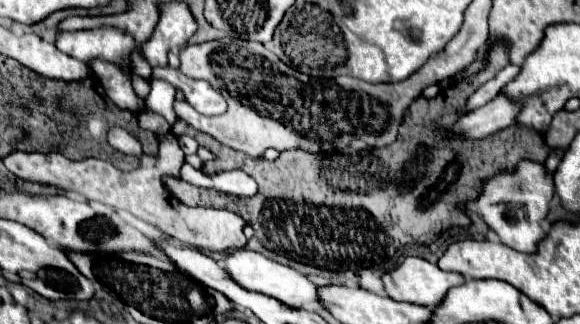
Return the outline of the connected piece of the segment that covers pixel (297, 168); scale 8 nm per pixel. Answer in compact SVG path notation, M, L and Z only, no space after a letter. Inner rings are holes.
M506 43L494 45L490 49L490 63L478 77L440 89L434 99L418 97L404 115L398 139L388 147L362 151L348 147L344 151L328 153L292 149L282 151L276 161L268 161L246 157L244 153L218 143L214 137L188 127L190 135L196 141L206 141L206 149L216 155L214 161L202 165L204 173L216 175L220 171L242 169L256 179L258 193L254 197L236 197L216 189L194 187L170 175L164 175L162 181L184 205L218 207L238 213L254 229L256 239L264 249L290 261L334 273L376 267L390 259L402 245L430 245L446 227L454 223L468 225L468 217L458 211L456 205L472 201L484 177L492 177L492 173L498 173L500 169L512 169L520 159L546 161L550 147L546 145L544 135L520 125L510 125L480 141L450 139L448 131L436 125L440 115L464 107L470 93L508 65L506 51Z

